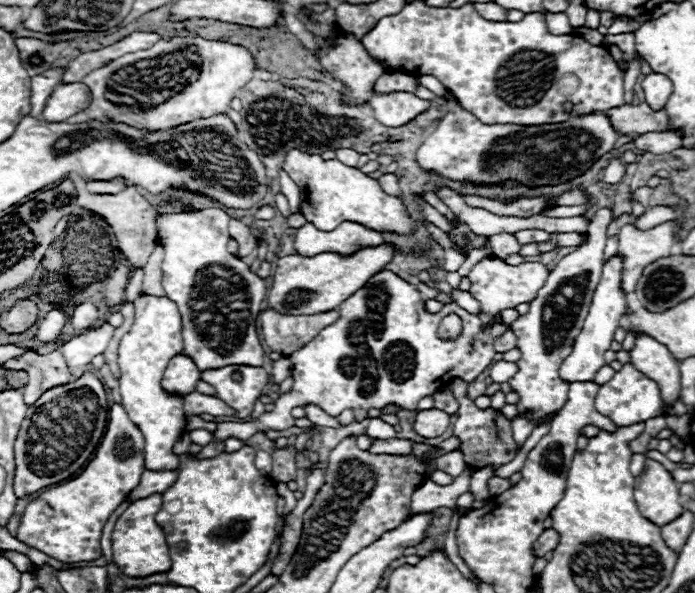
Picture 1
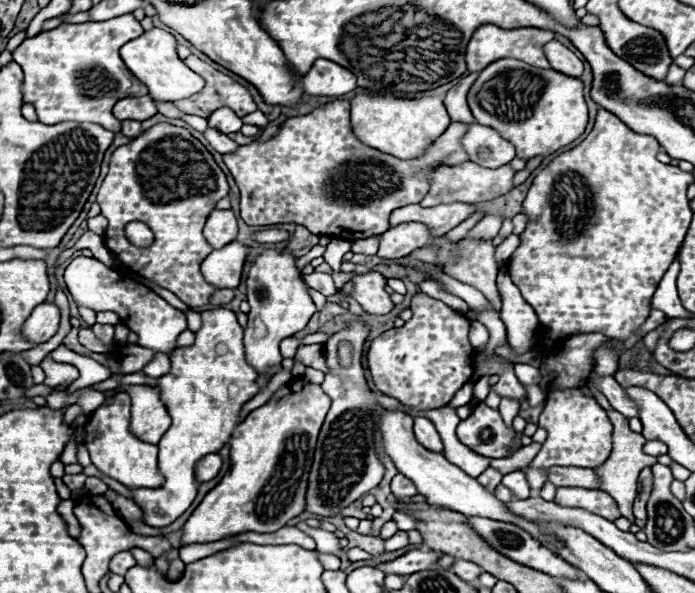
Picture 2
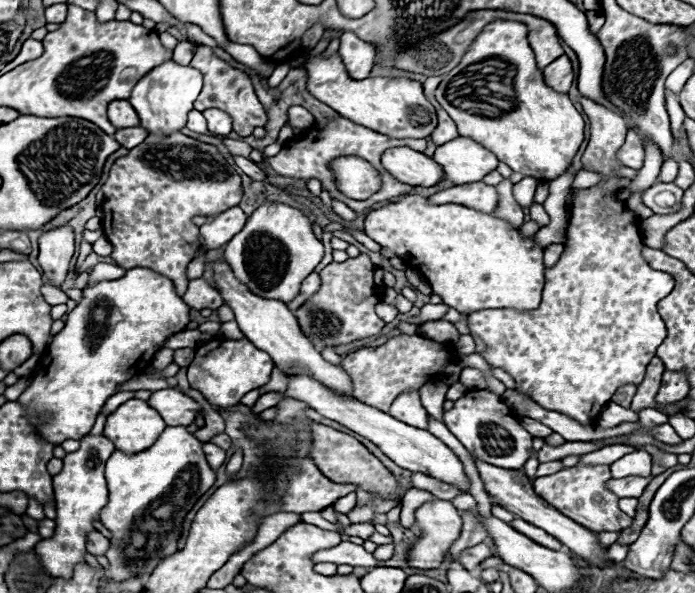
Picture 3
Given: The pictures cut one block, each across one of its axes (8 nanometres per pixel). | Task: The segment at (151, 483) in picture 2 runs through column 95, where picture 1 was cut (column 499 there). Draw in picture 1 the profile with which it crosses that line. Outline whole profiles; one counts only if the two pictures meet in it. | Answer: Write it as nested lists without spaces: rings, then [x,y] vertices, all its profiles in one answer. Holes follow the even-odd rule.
[[[460,378],[452,380],[450,390],[454,392],[460,408],[458,408],[458,420],[454,422],[454,436],[460,438],[460,450],[464,452],[466,464],[474,470],[480,470],[488,464],[500,466],[506,464],[510,460],[514,460],[514,450],[516,450],[516,442],[512,438],[512,428],[510,428],[510,420],[504,418],[504,414],[500,410],[488,408],[488,410],[480,410],[474,406],[472,400],[466,398],[466,382],[462,382]]]

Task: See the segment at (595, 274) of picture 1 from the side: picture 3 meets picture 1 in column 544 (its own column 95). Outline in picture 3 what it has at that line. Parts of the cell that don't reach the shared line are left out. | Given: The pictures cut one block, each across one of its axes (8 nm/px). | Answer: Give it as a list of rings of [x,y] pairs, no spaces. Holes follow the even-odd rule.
[[[132,268],[124,278],[86,286],[78,306],[68,312],[64,330],[54,336],[46,358],[34,368],[30,388],[18,398],[30,410],[50,414],[46,424],[36,426],[36,434],[54,444],[88,434],[106,400],[118,392],[120,384],[140,374],[172,334],[186,328],[188,316],[190,308],[176,296],[172,282],[154,270]]]

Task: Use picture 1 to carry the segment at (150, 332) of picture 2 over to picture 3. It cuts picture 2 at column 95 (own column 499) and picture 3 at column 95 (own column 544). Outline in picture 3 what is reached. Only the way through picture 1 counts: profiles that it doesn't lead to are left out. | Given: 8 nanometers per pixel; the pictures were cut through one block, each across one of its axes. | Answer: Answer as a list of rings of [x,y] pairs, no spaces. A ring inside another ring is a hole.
[[[96,264],[94,270],[90,272],[90,278],[88,278],[88,284],[94,284],[98,280],[116,280],[116,278],[122,278],[124,276],[124,268],[116,266],[116,264]]]

